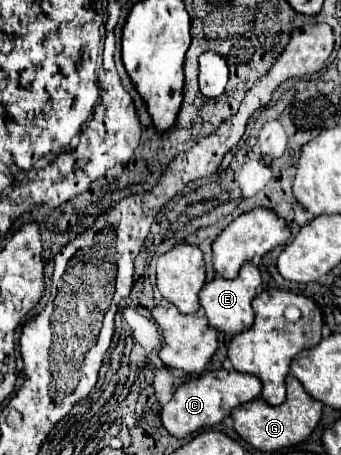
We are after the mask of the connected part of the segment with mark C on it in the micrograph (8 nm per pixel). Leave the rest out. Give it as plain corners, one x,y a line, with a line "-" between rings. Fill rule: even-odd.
219,369
219,371
203,373
197,379
191,379
177,387
173,399
161,411
161,423
173,437
183,439
195,431
221,423
225,417
231,415
233,407
257,399
261,395
261,389
263,385
255,375
239,373
235,369
231,371

